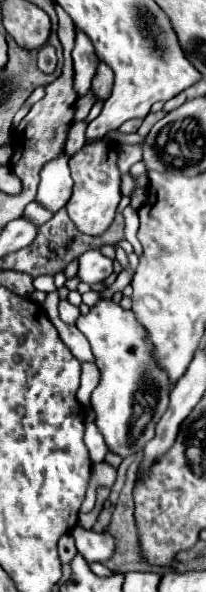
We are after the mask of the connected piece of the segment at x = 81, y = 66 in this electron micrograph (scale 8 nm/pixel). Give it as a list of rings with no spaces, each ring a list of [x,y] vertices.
[[[77,28],[75,48],[73,48],[73,68],[75,68],[75,88],[79,96],[83,96],[91,88],[91,78],[97,64],[99,64],[99,58],[95,54],[93,42],[83,30]]]

